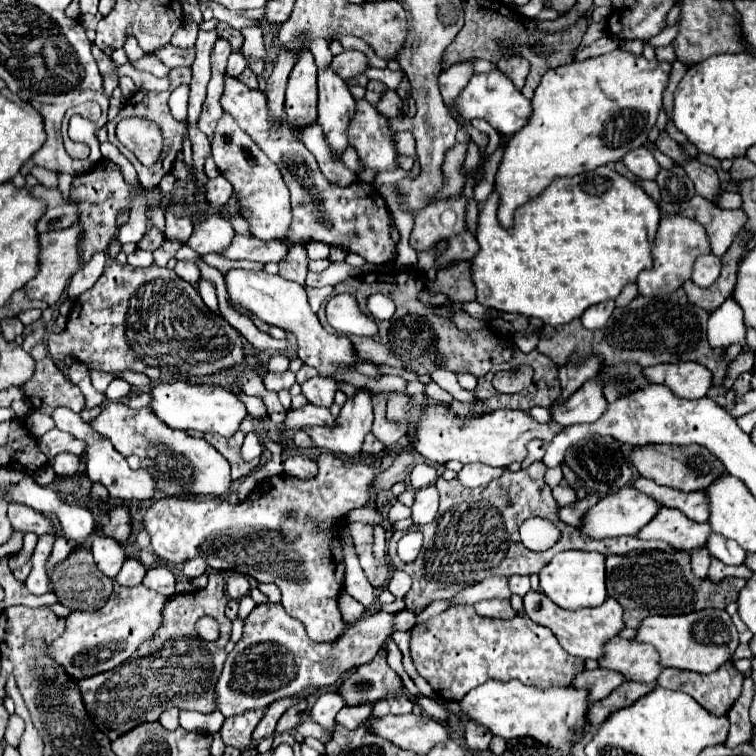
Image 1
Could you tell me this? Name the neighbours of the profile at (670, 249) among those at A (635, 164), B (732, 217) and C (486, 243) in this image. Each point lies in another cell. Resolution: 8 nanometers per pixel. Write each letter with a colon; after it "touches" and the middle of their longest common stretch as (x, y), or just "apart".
A: apart
B: touches (697, 222)
C: touches (650, 250)

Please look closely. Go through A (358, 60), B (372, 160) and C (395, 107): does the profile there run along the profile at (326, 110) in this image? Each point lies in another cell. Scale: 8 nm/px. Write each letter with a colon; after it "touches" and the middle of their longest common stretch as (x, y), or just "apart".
A: touches (337, 73)
B: touches (349, 122)
C: apart

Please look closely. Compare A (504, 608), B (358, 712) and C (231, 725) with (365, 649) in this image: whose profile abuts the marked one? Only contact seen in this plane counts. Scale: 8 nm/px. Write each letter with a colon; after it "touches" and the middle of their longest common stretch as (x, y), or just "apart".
A: apart
B: apart
C: touches (246, 710)

